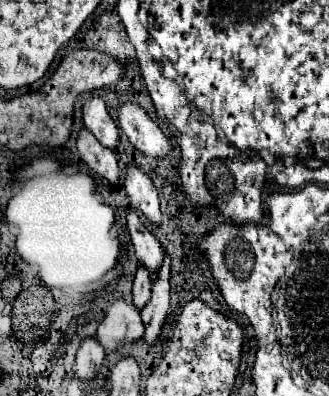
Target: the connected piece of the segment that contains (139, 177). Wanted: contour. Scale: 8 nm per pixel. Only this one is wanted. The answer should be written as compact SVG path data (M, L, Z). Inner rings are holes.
M129 166L123 186L129 196L131 206L137 212L141 212L153 226L159 226L161 224L161 210L159 210L159 196L153 186L153 180L141 168Z

